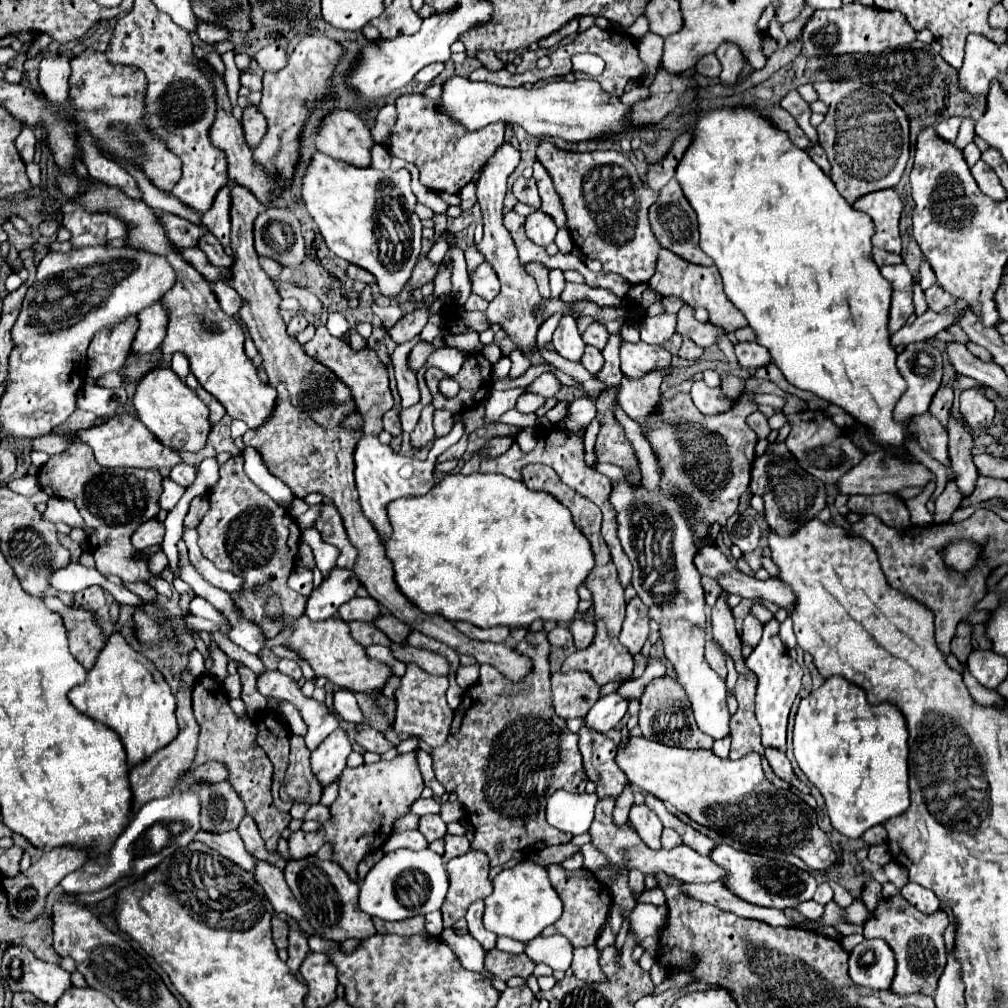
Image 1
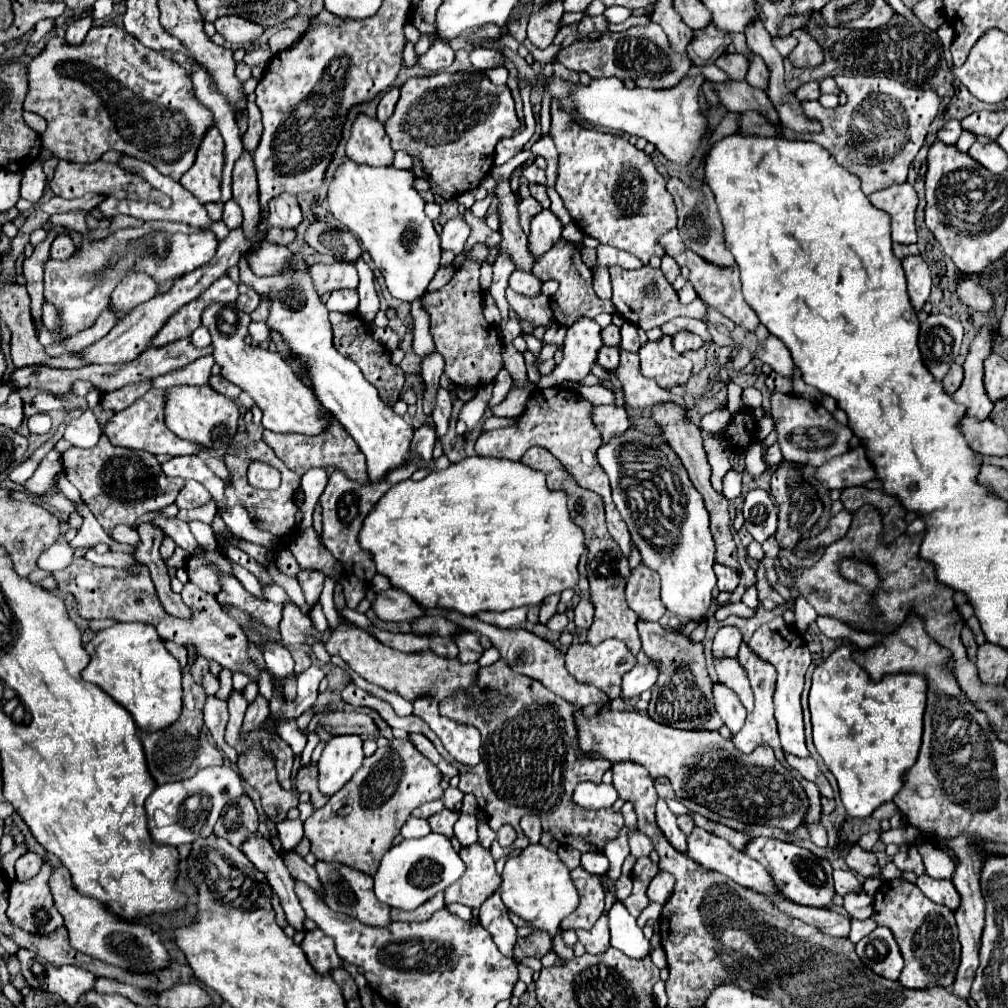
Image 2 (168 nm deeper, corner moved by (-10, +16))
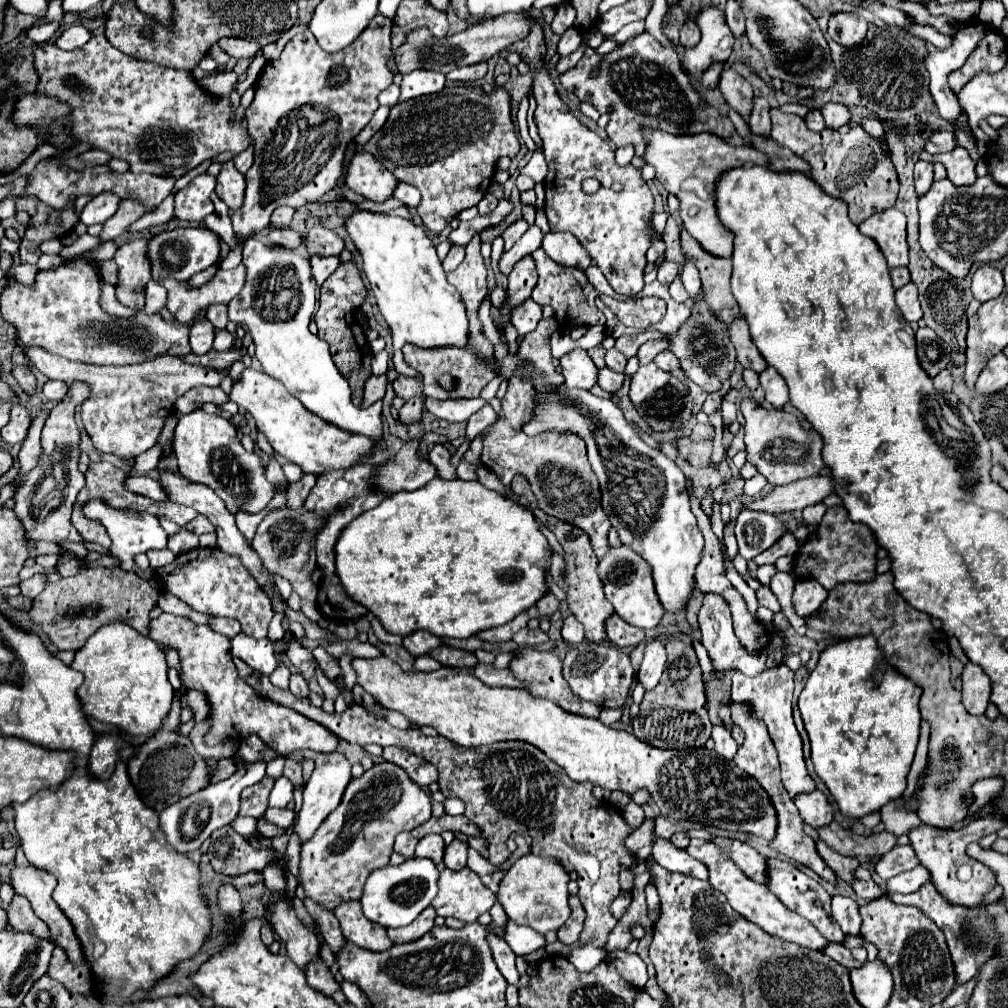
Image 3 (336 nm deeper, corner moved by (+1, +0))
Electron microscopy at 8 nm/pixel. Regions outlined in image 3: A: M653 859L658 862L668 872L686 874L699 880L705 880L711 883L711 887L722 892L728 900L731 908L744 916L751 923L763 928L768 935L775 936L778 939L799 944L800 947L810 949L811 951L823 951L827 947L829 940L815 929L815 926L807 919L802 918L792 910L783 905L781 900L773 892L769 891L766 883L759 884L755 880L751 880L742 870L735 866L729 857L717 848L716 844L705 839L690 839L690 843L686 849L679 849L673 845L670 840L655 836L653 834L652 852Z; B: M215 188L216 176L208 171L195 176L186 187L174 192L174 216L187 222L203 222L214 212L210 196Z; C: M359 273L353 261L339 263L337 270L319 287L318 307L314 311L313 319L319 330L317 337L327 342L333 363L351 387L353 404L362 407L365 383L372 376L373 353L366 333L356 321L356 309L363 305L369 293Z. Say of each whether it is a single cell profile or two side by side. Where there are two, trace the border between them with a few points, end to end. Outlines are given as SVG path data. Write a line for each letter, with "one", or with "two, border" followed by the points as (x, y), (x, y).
A: two, border (684, 851), (698, 859), (705, 866), (708, 880)
B: one
C: one

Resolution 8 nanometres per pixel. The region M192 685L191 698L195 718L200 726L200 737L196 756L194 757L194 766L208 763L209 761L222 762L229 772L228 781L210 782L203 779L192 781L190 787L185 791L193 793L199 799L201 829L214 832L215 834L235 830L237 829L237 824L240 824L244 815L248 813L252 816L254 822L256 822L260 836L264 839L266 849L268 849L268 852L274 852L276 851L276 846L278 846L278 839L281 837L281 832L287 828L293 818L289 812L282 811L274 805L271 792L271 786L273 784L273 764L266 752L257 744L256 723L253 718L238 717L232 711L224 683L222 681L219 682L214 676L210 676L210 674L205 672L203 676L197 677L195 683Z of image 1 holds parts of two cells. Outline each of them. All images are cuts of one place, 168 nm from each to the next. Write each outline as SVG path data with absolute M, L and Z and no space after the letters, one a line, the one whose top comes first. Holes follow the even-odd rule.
M204 673L197 677L192 690L192 701L195 718L200 726L200 737L194 766L208 763L209 761L225 764L229 775L228 782L242 803L246 813L250 814L256 822L261 838L264 839L268 852L276 851L281 832L287 828L293 819L289 812L280 810L274 805L271 786L273 784L273 764L266 752L257 744L256 723L251 717L238 717L232 711L229 697L224 688L224 683L219 682L214 676Z
M203 779L199 781L192 781L191 785L185 792L193 793L199 799L200 811L200 825L201 829L215 834L227 832L237 829L237 824L246 814L244 803L240 796L236 794L234 788L228 781L210 782Z

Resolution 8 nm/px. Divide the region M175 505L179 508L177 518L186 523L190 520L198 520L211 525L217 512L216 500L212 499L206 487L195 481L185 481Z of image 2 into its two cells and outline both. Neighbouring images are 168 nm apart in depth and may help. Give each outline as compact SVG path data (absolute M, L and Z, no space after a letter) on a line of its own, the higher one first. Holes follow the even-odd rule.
M185 481L185 485L181 493L178 493L175 505L179 510L189 510L191 508L199 508L203 504L210 502L212 495L202 484L195 481Z
M211 499L210 502L203 504L199 508L191 508L189 510L179 510L177 514L178 519L182 519L184 522L190 520L198 520L205 524L211 525L214 521L217 512L216 500Z

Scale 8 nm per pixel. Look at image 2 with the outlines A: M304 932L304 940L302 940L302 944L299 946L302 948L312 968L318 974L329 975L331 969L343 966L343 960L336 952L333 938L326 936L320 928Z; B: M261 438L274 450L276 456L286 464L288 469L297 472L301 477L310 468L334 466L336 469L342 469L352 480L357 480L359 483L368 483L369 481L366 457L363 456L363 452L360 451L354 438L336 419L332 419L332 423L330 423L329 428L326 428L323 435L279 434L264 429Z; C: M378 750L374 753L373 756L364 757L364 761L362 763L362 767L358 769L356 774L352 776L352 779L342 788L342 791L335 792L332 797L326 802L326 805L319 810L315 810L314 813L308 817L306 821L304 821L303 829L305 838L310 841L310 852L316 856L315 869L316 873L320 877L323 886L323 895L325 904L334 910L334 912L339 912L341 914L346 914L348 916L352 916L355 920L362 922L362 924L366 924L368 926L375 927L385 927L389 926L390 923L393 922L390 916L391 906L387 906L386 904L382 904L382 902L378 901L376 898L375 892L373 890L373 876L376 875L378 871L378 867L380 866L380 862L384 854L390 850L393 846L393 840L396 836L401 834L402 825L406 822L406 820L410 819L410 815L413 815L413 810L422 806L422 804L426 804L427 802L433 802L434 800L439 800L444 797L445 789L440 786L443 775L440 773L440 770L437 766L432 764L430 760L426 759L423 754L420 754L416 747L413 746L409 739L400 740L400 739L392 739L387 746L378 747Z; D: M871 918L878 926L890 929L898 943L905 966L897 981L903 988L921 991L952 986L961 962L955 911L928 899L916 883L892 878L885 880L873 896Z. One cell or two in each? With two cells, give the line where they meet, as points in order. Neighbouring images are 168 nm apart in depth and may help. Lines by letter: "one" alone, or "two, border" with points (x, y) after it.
A: one
B: one
C: two, border (318, 861), (342, 863), (372, 876)
D: one

